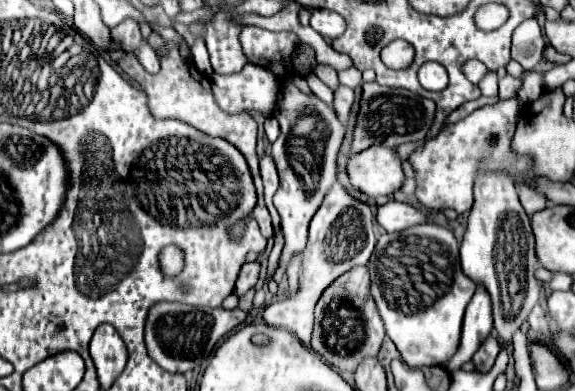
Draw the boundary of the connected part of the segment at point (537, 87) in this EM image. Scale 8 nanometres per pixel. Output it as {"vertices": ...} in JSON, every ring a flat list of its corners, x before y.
{"vertices":[[527,72,527,74,523,76,523,84,521,84,517,96,519,96,519,100,521,100,525,106,531,104,531,102,535,102,537,96,541,96,541,92,543,92,543,88,541,88,541,78,543,78,541,72]]}

